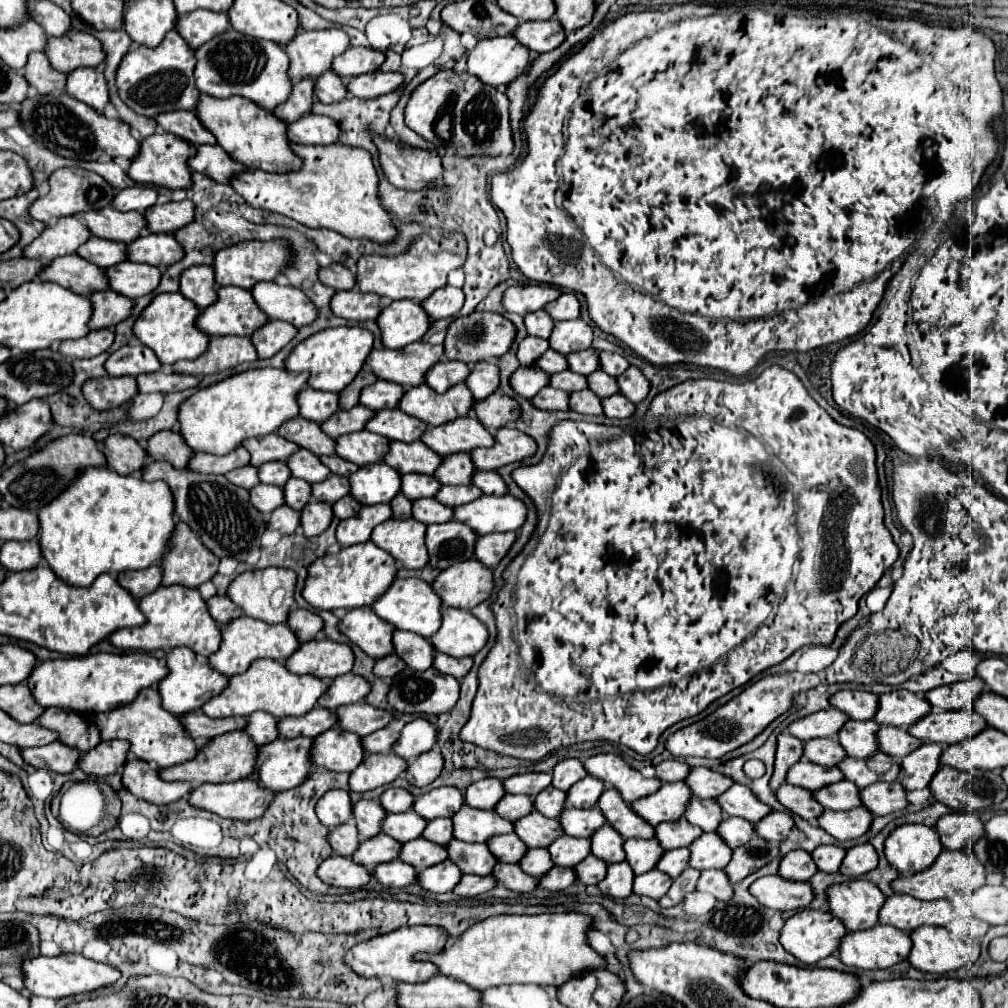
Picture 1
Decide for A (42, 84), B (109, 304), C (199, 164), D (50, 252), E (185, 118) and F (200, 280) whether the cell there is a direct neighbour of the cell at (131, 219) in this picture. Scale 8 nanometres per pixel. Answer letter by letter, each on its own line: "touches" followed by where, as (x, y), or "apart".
A: apart
B: apart
C: apart
D: touches (85, 224)
E: apart
F: apart

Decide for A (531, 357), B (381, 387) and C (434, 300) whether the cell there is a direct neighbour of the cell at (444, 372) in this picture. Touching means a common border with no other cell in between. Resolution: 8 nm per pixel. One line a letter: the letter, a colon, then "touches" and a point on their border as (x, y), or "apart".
A: apart
B: apart
C: apart

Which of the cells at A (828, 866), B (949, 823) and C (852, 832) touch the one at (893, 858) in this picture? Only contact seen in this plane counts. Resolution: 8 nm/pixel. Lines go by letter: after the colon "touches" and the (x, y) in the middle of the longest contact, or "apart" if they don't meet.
A: apart
B: touches (939, 838)
C: apart

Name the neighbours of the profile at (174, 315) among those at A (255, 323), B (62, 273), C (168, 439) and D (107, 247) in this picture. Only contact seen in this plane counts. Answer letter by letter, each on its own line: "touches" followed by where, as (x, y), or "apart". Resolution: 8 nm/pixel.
A: touches (199, 327)
B: apart
C: apart
D: apart

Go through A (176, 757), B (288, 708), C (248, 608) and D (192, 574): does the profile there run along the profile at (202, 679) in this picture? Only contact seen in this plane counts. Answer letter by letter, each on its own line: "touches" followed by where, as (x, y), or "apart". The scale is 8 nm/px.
A: touches (163, 706)
B: touches (217, 695)
C: apart
D: apart

